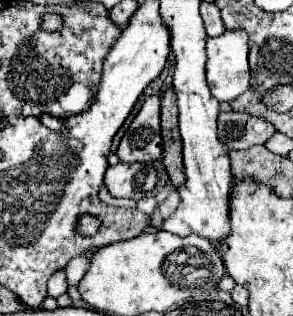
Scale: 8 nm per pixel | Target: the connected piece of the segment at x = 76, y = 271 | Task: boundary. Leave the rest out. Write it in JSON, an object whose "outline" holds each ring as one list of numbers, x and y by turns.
{"outline":[[97,249,93,251,87,251,87,255,83,253,83,257,75,257,67,267,65,267,65,273,67,273,67,283,69,285,79,285,81,277,87,273,89,265,91,265,91,259,93,255,97,253]]}

